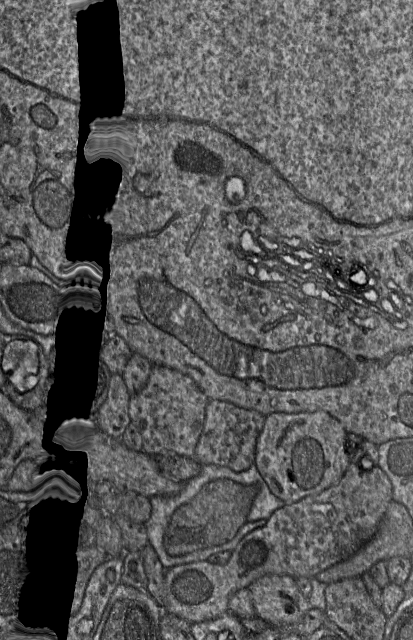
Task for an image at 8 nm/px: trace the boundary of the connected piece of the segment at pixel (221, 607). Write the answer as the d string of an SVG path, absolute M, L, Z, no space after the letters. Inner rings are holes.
M350 463L337 484L275 510L263 527L241 539L226 564L199 561L165 570L163 611L190 624L199 623L229 612L230 597L264 575L314 578L350 558L373 538L391 501L391 481L378 466L364 471Z

